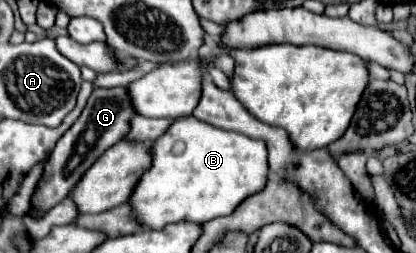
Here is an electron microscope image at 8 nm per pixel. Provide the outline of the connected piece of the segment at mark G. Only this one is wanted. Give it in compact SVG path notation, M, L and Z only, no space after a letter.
M114 87L114 89L94 89L90 95L82 115L76 119L76 123L62 135L62 139L56 143L50 161L46 163L44 175L40 177L38 191L32 197L32 211L34 215L44 215L48 209L52 209L56 203L60 203L64 197L72 193L76 183L82 179L82 175L92 167L92 163L112 145L122 141L122 135L130 131L130 119L134 119L136 111L130 103L130 97L126 95L126 87Z

